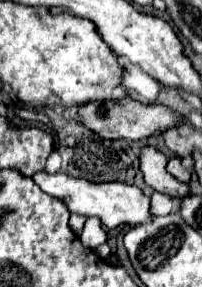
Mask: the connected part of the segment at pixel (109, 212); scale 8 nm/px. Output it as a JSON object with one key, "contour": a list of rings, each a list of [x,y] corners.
{"contour":[[[37,171],[33,175],[33,181],[51,197],[61,199],[65,207],[71,213],[85,215],[85,217],[97,217],[101,219],[107,229],[117,229],[119,225],[143,225],[149,223],[151,213],[149,213],[149,197],[135,185],[127,183],[91,183],[87,179],[75,179],[65,173],[47,173],[47,171]]]}

